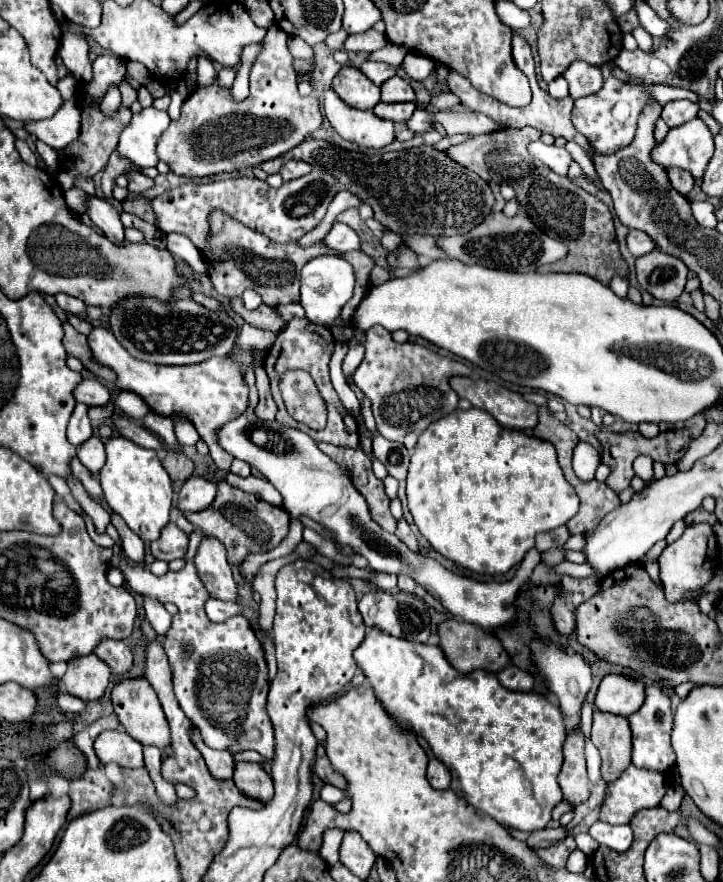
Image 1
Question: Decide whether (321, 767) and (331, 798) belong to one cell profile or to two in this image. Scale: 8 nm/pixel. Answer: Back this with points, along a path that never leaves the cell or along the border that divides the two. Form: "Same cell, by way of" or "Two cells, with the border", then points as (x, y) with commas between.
Two cells, with the border (325, 783), (333, 784), (334, 786), (336, 786), (336, 788), (343, 789)

